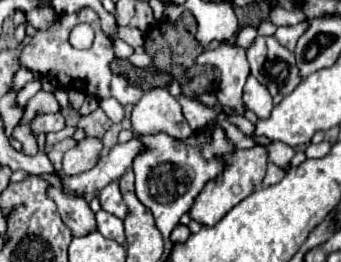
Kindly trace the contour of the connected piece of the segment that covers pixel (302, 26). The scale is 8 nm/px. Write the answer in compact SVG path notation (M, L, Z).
M300 22L296 26L282 26L276 30L276 40L288 48L290 52L294 52L294 46L296 46L296 40L302 36L302 30L306 30L306 22Z

